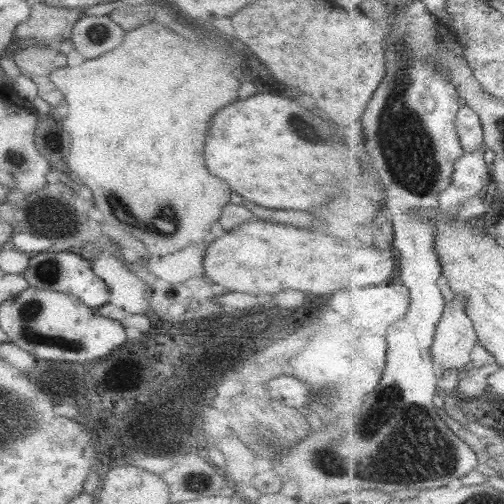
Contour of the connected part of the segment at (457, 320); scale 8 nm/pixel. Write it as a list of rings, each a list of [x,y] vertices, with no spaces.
[[[455,295],[442,318],[430,352],[443,368],[463,368],[471,362],[471,350],[480,342],[474,320],[466,313],[466,298]]]

